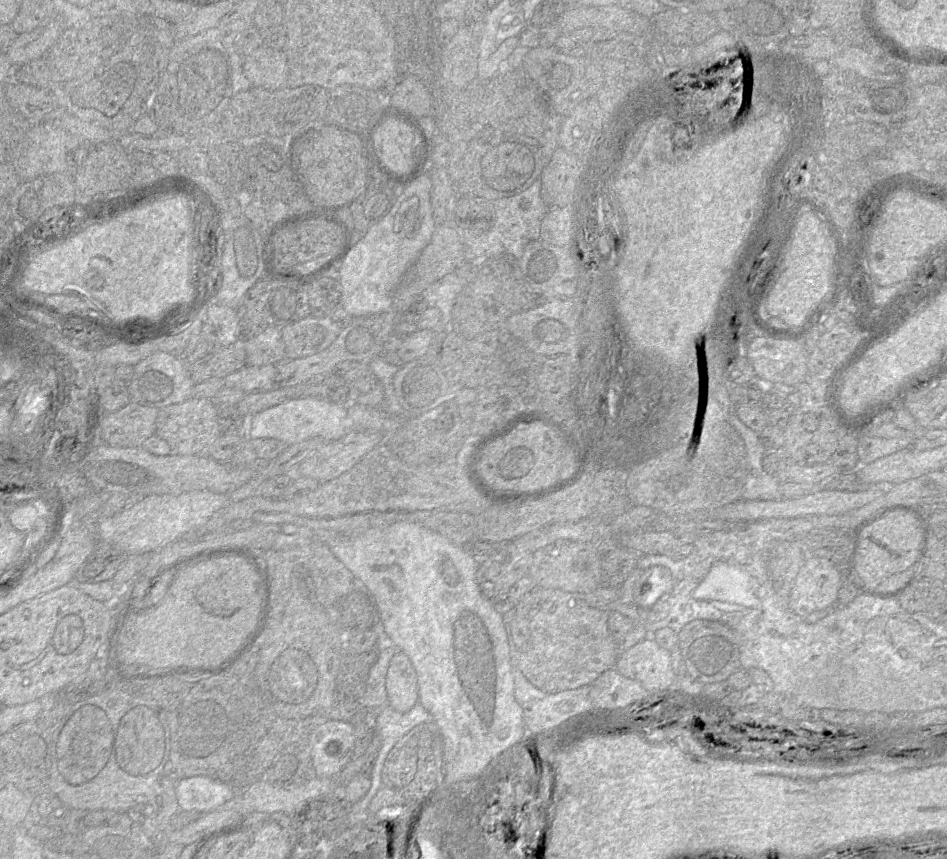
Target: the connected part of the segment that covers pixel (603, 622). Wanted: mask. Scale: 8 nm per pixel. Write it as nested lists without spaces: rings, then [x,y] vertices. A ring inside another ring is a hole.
[[[555,590],[554,595],[541,606],[534,610],[529,623],[529,646],[525,651],[519,651],[519,669],[526,679],[536,688],[544,692],[559,692],[572,690],[582,686],[589,686],[603,672],[615,667],[618,658],[618,642],[612,637],[608,628],[608,610],[600,610],[590,606],[582,597],[585,594],[576,594],[572,592]]]

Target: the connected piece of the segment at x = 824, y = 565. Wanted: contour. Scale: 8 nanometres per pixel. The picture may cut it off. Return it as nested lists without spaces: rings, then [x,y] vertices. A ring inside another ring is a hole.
[[[807,556],[795,579],[788,608],[800,617],[838,603],[841,570],[831,561]]]

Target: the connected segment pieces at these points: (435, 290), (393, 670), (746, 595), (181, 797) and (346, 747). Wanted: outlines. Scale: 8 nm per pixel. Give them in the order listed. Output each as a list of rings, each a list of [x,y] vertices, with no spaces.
[[[451,273],[428,287],[422,296],[429,307],[438,308],[442,317],[439,326],[433,330],[448,330],[451,328],[452,307],[455,299],[469,284],[467,280]]]
[[[402,651],[391,659],[386,676],[386,690],[388,705],[398,712],[407,712],[419,703],[416,671]]]
[[[715,562],[692,596],[696,600],[721,601],[748,608],[760,606],[760,599],[751,586],[751,577],[726,562]]]
[[[191,777],[176,784],[180,810],[211,812],[236,796],[236,790],[228,784],[209,777]]]
[[[329,720],[311,734],[311,754],[320,778],[334,778],[346,766],[356,744],[354,727],[349,722]]]

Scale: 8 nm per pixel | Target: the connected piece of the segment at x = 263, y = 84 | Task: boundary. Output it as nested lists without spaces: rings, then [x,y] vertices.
[[[259,46],[243,57],[243,73],[251,86],[277,90],[287,85],[288,65],[284,52]]]

